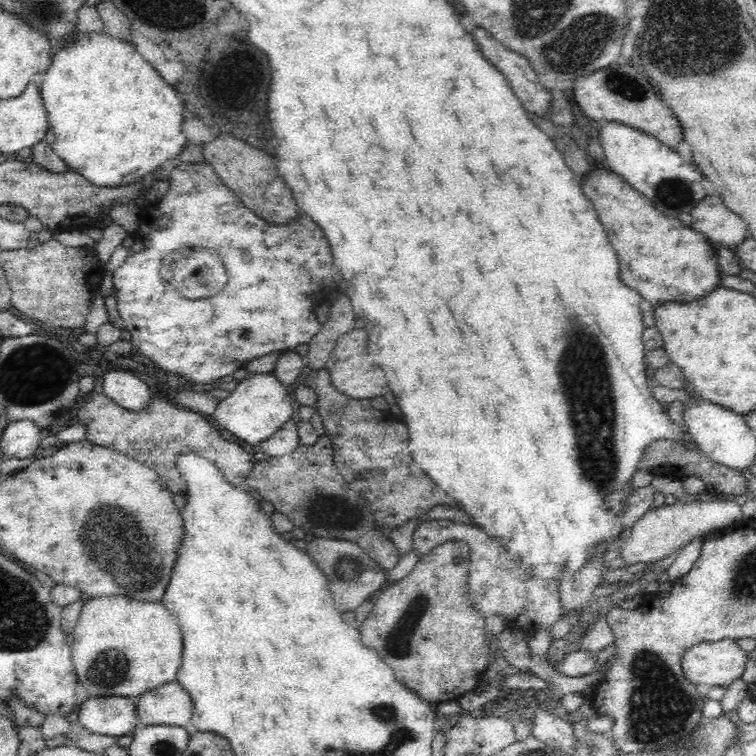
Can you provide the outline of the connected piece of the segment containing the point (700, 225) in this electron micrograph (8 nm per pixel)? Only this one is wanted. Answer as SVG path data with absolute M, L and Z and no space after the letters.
M716 194L706 195L691 209L691 227L719 246L736 246L747 235L747 222L724 206Z

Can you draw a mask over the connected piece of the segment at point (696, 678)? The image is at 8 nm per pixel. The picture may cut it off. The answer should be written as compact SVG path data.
M725 639L716 644L698 644L681 656L683 675L694 684L728 687L738 680L750 660L736 641Z

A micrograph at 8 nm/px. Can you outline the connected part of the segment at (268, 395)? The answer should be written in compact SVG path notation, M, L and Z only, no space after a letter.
M252 373L229 395L222 399L216 407L214 420L234 436L238 436L248 444L260 444L262 440L270 438L277 430L280 430L290 419L296 418L292 407L291 387L284 386L270 373Z

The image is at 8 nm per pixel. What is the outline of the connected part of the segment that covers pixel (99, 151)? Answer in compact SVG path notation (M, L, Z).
M90 34L68 48L54 52L46 78L40 87L50 130L54 133L54 153L88 183L98 187L125 187L158 171L167 161L179 158L186 147L182 128L182 101L175 86L168 85L150 63L129 42L109 34Z

